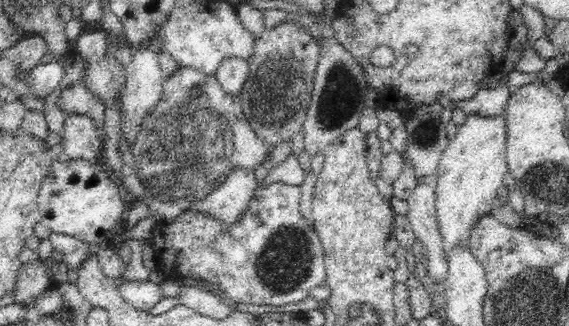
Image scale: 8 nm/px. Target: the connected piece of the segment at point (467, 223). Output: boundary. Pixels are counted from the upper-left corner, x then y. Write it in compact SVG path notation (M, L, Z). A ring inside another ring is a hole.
M505 113L495 116L472 114L466 116L463 124L457 126L455 137L448 141L448 145L440 157L437 167L436 214L440 236L444 238L446 253L458 244L468 249L472 228L483 216L491 214L492 199L496 197L498 189L503 185L503 177L509 172L505 156L507 129Z

